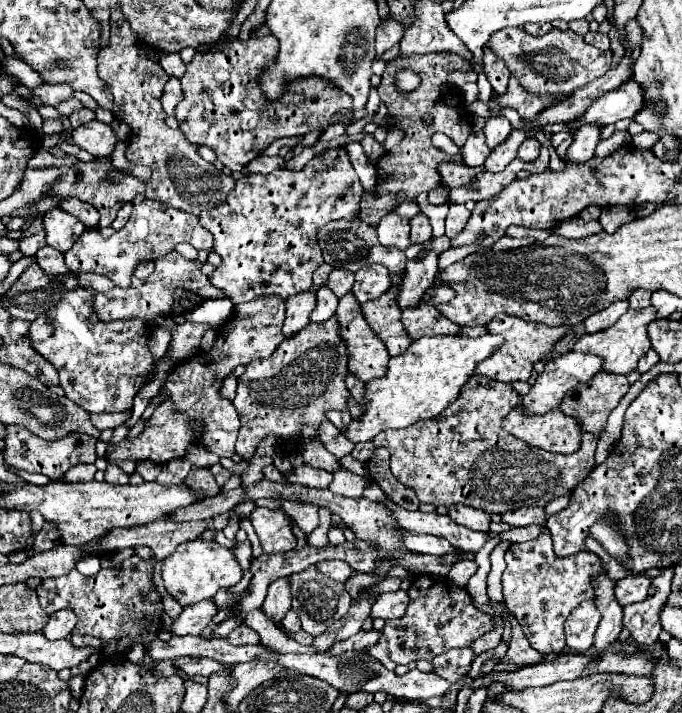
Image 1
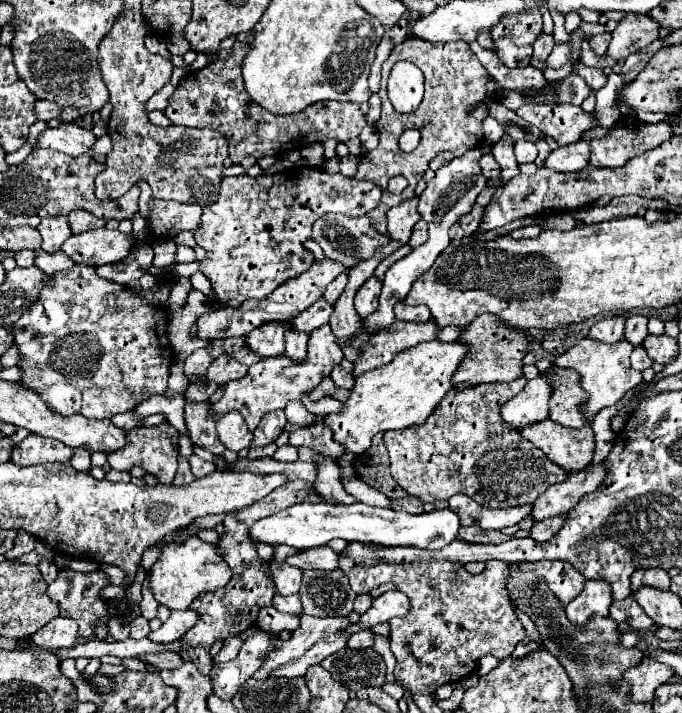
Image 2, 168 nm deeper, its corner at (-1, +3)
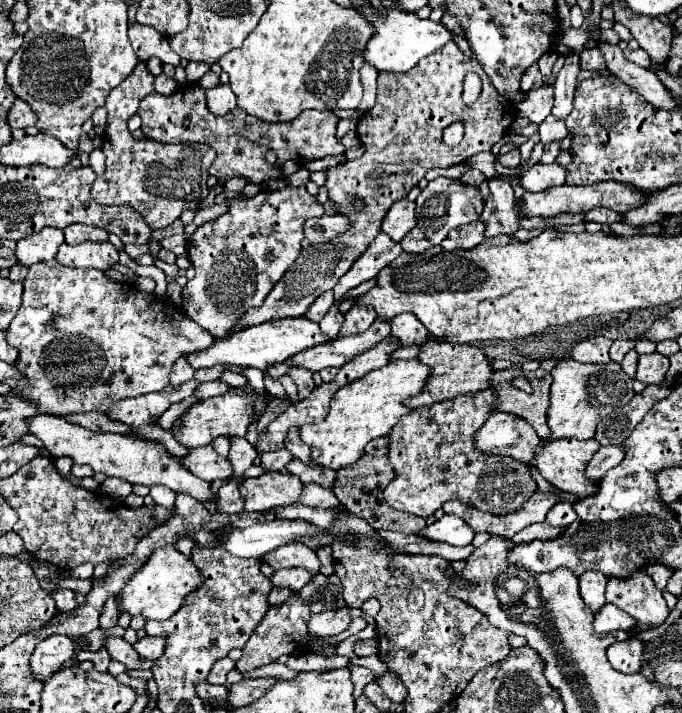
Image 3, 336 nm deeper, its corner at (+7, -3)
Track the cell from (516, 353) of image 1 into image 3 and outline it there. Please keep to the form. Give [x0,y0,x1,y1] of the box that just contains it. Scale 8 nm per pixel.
[405,339,493,409]

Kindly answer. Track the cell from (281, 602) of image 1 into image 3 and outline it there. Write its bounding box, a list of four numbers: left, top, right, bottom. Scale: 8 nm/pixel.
[271,569,313,591]

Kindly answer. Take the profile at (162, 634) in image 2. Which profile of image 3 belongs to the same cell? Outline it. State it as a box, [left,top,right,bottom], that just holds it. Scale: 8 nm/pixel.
[133,637,165,661]

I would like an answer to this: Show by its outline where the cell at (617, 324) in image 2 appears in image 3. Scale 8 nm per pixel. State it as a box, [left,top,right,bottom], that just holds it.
[571,337,611,363]

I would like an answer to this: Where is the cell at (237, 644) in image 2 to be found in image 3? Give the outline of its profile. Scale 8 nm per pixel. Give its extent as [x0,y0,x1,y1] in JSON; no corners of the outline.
[207,657,235,685]

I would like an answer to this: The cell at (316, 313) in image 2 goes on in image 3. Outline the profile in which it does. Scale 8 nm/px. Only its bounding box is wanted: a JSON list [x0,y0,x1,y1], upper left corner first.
[187,317,331,399]

